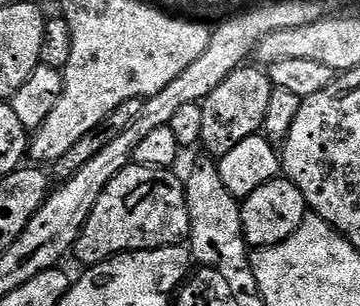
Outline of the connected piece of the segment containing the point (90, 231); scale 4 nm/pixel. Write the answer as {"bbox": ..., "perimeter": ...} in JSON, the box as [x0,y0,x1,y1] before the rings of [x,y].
{"bbox":[75,162,189,265],"perimeter":[[[132,162],[129,166],[124,167],[117,176],[111,181],[111,185],[107,185],[107,189],[103,189],[103,193],[99,193],[99,201],[95,201],[95,209],[91,209],[91,217],[87,217],[87,225],[83,225],[83,229],[77,238],[77,246],[75,248],[75,256],[81,265],[92,265],[94,263],[102,263],[108,259],[113,259],[116,255],[127,255],[131,251],[154,251],[160,247],[172,247],[180,244],[182,241],[188,240],[189,237],[189,209],[187,207],[187,197],[185,196],[185,184],[182,176],[176,175],[176,170],[167,167],[145,167],[141,163]]]}

